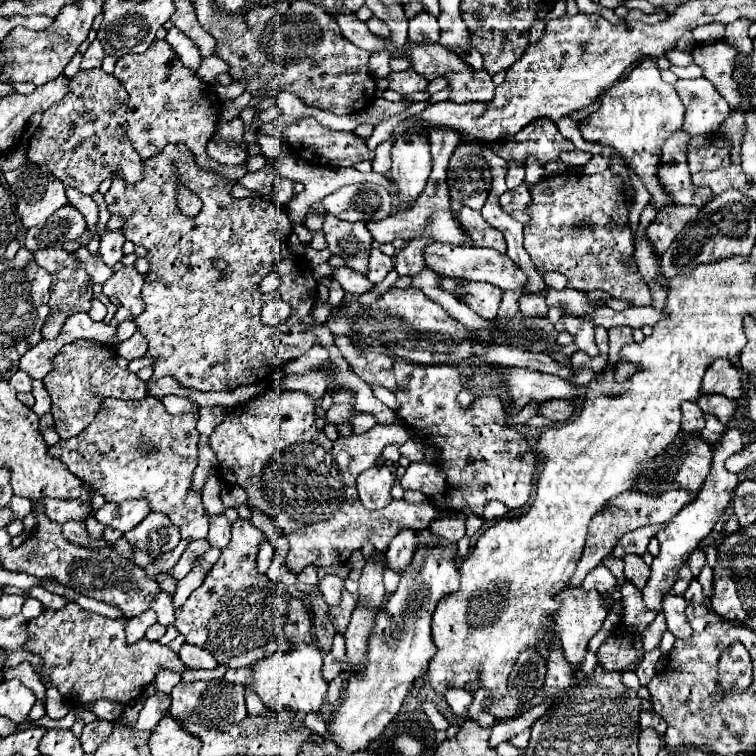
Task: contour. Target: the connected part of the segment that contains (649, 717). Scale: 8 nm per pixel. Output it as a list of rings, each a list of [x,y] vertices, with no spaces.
[[[642,711],[640,713],[640,729],[648,729],[648,727],[656,729],[658,735],[664,735],[666,721],[660,715],[656,715],[654,711]]]

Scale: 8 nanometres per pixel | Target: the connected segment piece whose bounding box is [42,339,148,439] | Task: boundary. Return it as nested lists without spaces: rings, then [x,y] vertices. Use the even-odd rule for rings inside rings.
[[[78,339],[70,345],[64,345],[52,361],[52,371],[42,379],[46,391],[52,399],[52,415],[56,421],[56,433],[62,439],[76,437],[98,413],[100,401],[108,397],[116,399],[144,399],[148,395],[146,383],[140,381],[128,369],[120,369],[114,363],[116,351],[112,347],[94,345],[92,341]]]

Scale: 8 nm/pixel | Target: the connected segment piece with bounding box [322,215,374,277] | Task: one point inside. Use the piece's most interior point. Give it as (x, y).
(351, 241)

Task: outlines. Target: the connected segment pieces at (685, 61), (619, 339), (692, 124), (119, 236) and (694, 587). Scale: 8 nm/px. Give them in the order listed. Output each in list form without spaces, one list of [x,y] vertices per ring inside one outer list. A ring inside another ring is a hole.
[[[672,49],[672,53],[668,53],[668,61],[672,65],[680,65],[680,67],[686,67],[686,65],[692,65],[692,55],[690,53],[682,53],[678,49]]]
[[[614,327],[608,331],[610,335],[610,351],[608,351],[608,361],[616,361],[616,353],[622,349],[622,345],[632,343],[632,329],[630,327]]]
[[[706,77],[678,79],[676,91],[685,107],[682,129],[690,135],[714,133],[730,115],[730,105]]]
[[[106,229],[102,235],[100,235],[100,248],[99,253],[102,257],[102,261],[110,267],[114,267],[120,259],[122,259],[123,253],[123,244],[126,241],[126,238],[121,232],[110,231]]]
[[[694,579],[694,581],[688,585],[688,589],[686,589],[684,597],[686,597],[688,601],[692,601],[692,603],[702,603],[702,601],[704,601],[704,593],[702,593],[702,587],[700,587],[700,583],[698,583],[696,579]]]

